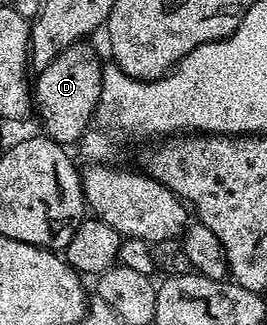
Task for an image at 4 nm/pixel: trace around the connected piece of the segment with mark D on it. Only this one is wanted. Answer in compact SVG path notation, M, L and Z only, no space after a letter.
M81 41L73 43L69 48L65 48L65 52L61 52L61 56L57 56L53 60L53 64L49 64L43 70L38 71L37 81L33 86L33 102L37 107L37 114L39 110L40 120L43 121L42 133L55 142L64 144L78 143L92 125L95 110L99 107L105 62L104 59L99 59L99 54L93 47L87 45L91 44Z

